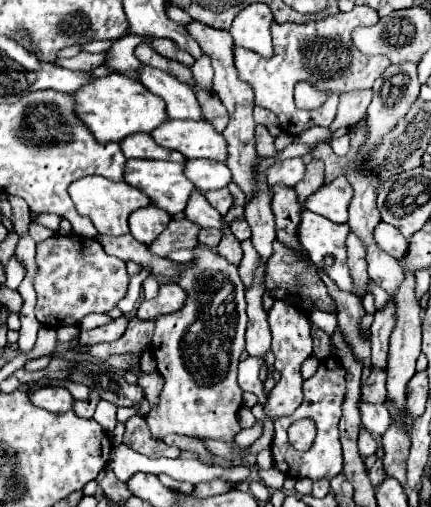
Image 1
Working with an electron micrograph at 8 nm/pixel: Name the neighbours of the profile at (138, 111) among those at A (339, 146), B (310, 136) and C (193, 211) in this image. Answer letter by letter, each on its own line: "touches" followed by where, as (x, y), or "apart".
A: apart
B: apart
C: apart

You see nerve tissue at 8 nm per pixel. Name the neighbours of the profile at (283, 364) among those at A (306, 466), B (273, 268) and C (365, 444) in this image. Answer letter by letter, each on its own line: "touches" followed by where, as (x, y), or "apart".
A: touches (296, 408)
B: touches (294, 306)
C: apart

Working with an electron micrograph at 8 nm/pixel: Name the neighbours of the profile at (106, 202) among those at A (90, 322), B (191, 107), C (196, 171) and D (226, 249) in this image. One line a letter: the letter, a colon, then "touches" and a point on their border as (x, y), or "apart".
A: apart
B: apart
C: apart
D: apart

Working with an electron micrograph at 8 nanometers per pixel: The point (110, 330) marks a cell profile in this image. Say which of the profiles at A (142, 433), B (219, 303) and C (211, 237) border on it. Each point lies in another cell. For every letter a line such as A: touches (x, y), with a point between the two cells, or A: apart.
A: apart
B: apart
C: apart

